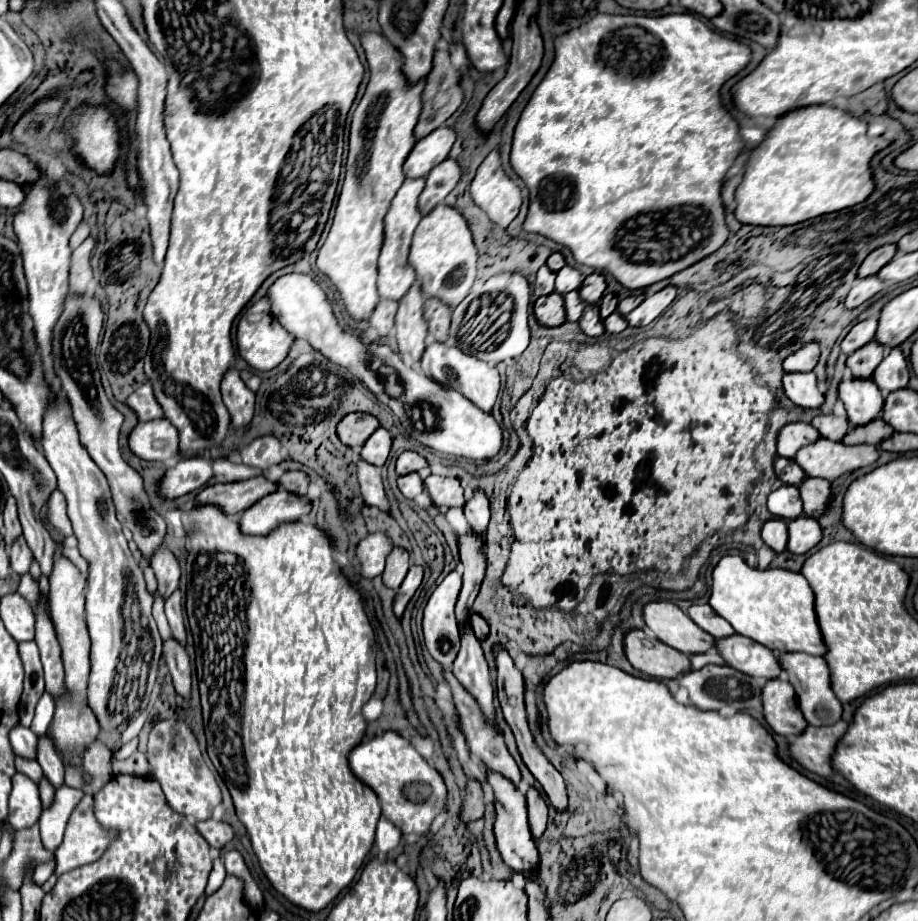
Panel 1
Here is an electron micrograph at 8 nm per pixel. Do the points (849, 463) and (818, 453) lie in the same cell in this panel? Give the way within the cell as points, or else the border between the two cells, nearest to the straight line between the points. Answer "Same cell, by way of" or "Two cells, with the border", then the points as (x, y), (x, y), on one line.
Same cell, by way of (835, 456)

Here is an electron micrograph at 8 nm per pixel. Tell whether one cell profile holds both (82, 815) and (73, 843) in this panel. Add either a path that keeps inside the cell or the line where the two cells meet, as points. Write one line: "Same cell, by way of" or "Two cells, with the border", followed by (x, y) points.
Same cell, by way of (83, 830)

